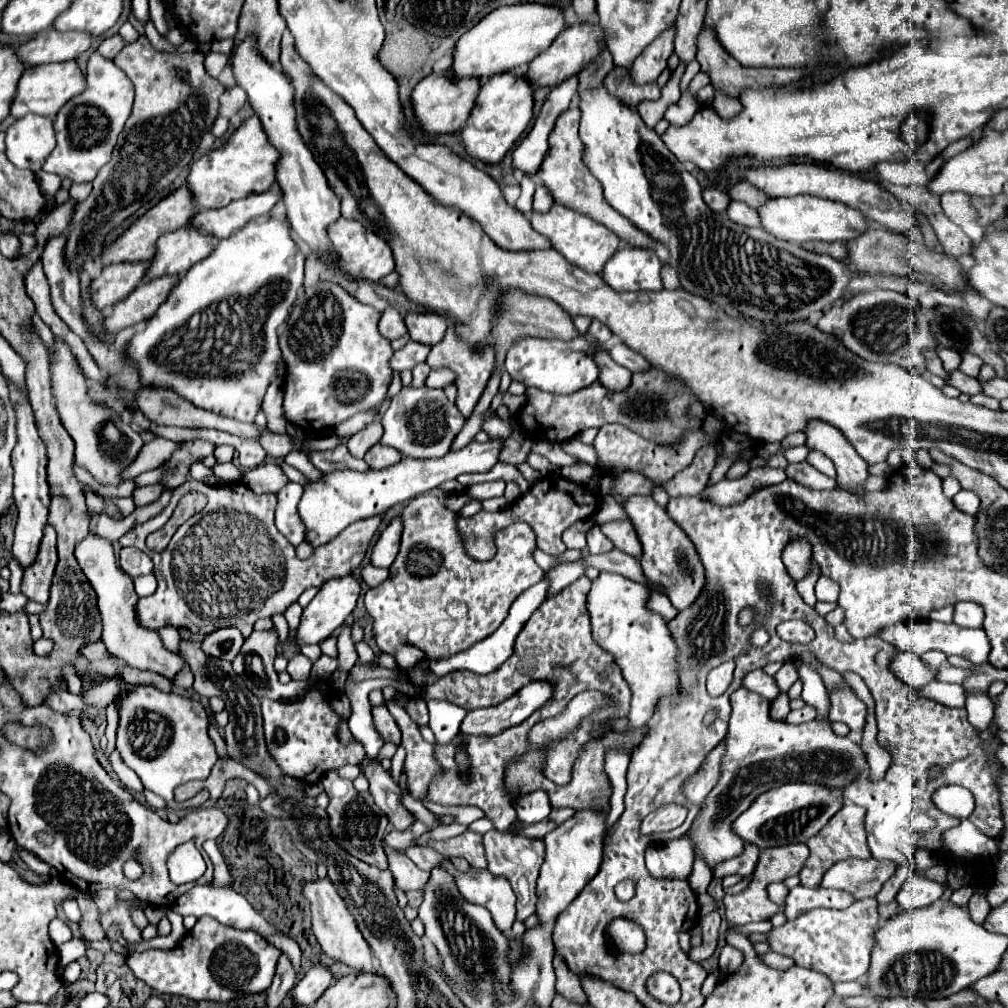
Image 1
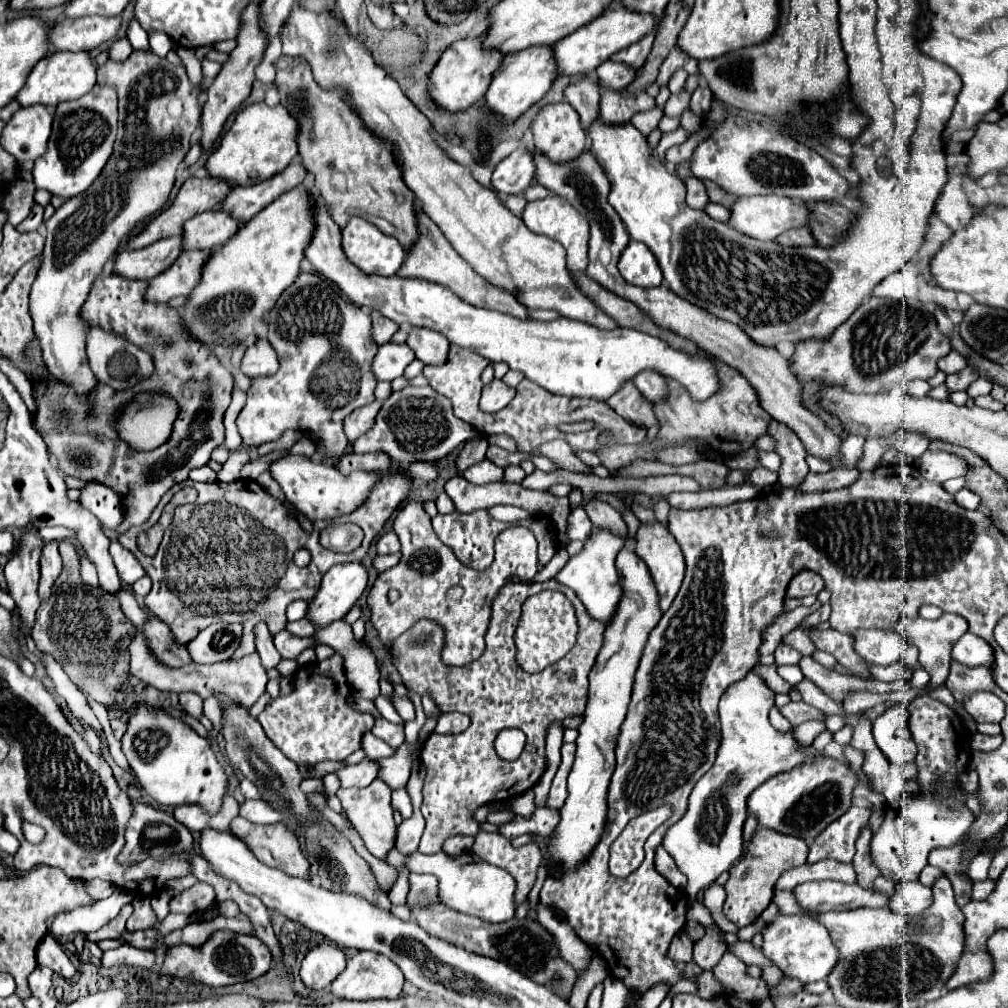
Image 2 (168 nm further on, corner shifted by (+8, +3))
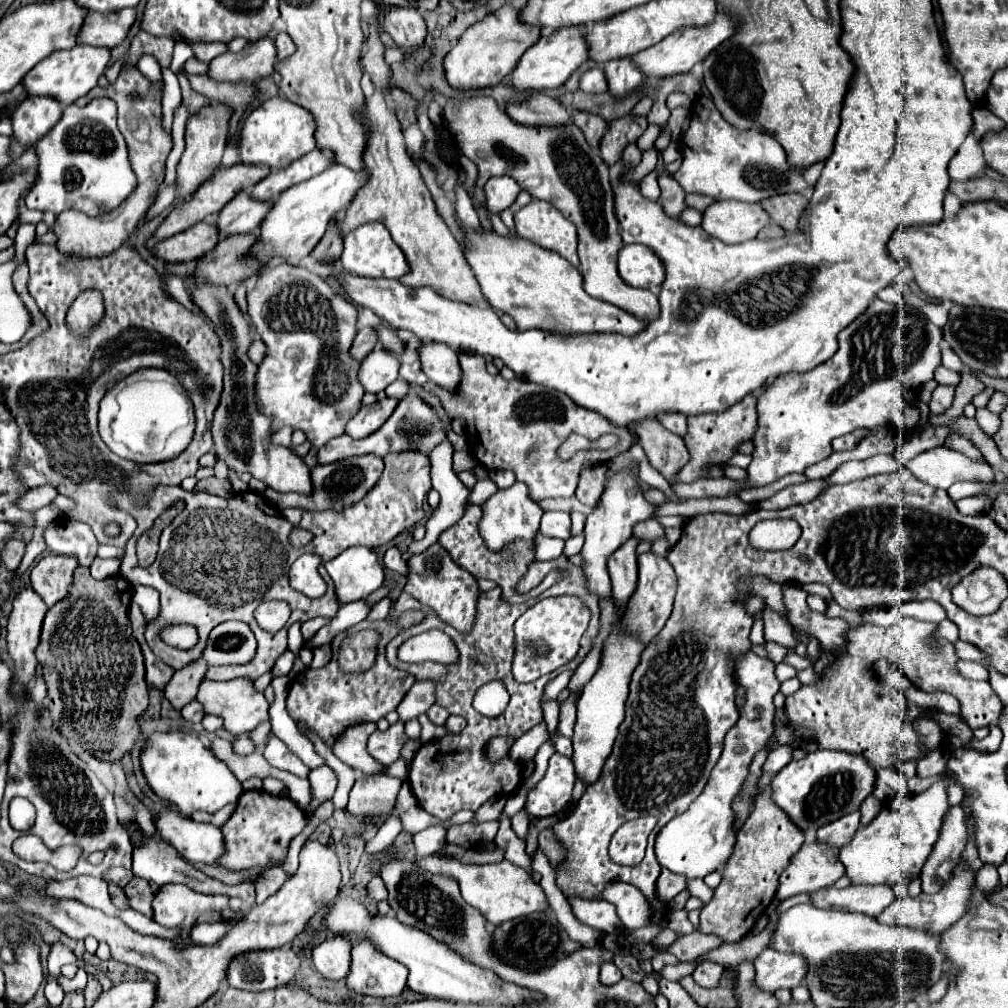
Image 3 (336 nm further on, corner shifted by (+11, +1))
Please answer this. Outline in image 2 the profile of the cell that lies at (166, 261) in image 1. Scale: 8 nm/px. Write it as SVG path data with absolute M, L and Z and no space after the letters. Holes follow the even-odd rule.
M206 211L184 223L184 249L216 249L240 227L242 221L226 211Z

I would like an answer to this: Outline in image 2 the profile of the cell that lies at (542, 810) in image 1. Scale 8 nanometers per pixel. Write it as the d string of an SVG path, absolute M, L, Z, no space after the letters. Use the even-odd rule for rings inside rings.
M402 787L402 789L398 789L398 791L392 793L392 807L394 807L394 809L396 809L404 819L408 819L408 817L412 815L412 799L410 799L406 787Z

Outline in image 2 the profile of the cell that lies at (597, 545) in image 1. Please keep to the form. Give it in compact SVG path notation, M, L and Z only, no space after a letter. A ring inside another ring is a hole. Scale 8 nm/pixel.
M574 509L570 511L570 525L566 527L566 535L570 541L574 539L580 539L580 541L586 541L592 533L592 523L586 515L584 509Z

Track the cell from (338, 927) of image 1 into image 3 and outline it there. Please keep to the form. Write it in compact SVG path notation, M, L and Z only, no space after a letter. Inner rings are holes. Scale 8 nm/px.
M245 791L239 797L235 815L231 815L231 819L221 827L227 843L227 855L223 855L223 863L237 871L269 863L283 865L289 851L289 841L301 833L305 823L305 813L289 797L273 797L265 791Z

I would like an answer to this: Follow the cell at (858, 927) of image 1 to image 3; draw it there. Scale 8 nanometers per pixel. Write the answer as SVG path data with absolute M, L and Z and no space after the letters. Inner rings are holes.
M765 947L763 953L755 959L755 983L773 993L777 989L793 989L803 983L807 975L807 959L797 953L779 953L771 947Z

